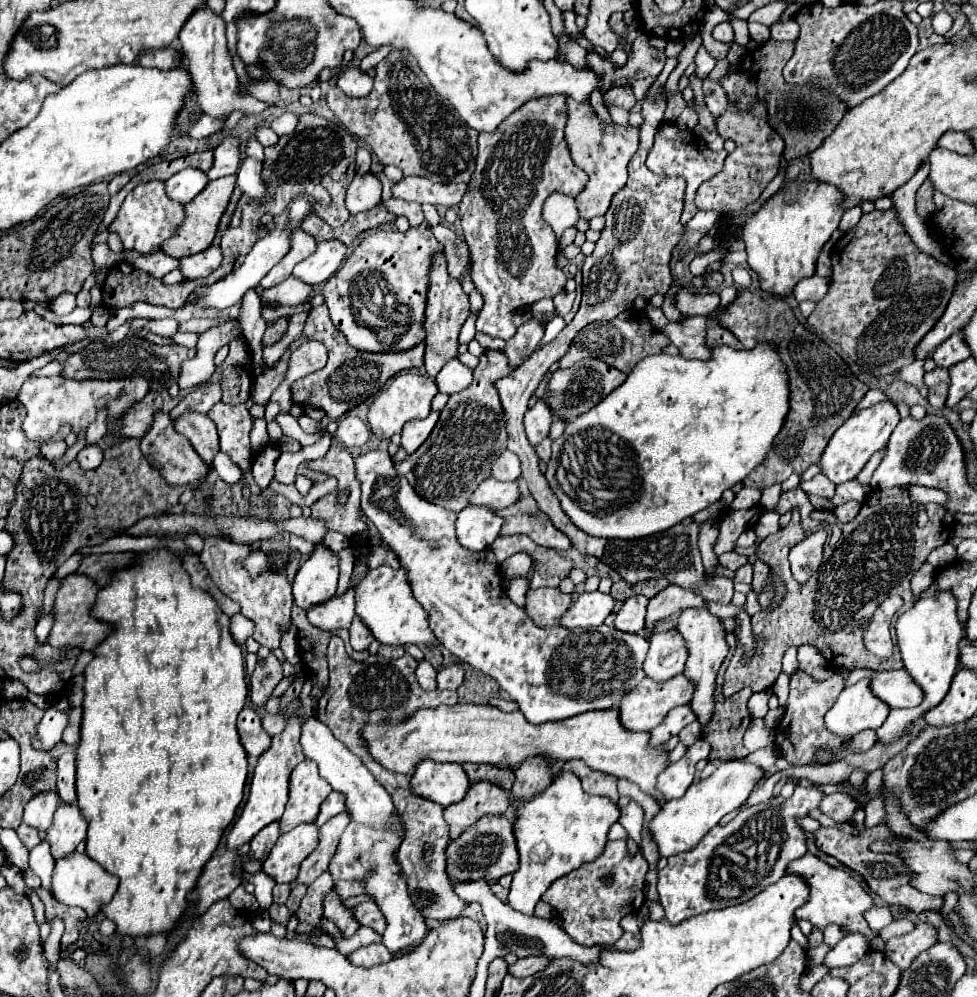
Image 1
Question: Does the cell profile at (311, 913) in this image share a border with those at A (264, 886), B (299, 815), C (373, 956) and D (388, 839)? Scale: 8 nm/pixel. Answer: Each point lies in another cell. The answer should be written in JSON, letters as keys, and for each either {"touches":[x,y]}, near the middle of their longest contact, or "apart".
{"A":"apart","B":"apart","C":"apart","D":{"touches":[331,875]}}

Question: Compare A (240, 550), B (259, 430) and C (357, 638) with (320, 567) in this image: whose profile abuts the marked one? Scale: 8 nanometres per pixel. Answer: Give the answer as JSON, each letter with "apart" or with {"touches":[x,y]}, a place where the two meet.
{"A":{"touches":[292,593]},"B":"apart","C":"apart"}

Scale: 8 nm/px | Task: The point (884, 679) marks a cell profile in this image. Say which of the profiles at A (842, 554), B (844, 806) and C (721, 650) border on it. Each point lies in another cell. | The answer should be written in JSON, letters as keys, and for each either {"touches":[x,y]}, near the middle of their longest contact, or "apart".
{"A":{"touches":[872,669]},"B":"apart","C":"apart"}

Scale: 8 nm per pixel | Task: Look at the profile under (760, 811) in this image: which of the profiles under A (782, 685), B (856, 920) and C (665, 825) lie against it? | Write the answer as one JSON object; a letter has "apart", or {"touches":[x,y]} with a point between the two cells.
{"A":"apart","B":{"touches":[795,860]},"C":{"touches":[695,845]}}

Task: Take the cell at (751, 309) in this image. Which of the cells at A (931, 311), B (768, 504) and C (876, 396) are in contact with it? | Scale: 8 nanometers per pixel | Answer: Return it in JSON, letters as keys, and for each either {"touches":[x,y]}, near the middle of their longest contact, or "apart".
{"A":{"touches":[820,334]},"B":{"touches":[770,485]},"C":{"touches":[859,401]}}

